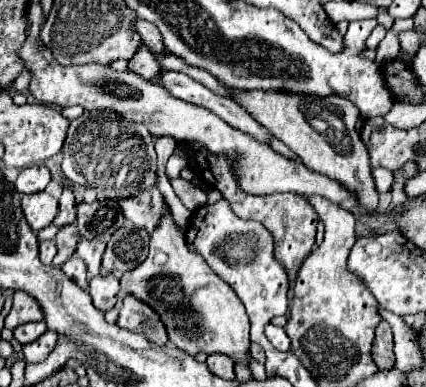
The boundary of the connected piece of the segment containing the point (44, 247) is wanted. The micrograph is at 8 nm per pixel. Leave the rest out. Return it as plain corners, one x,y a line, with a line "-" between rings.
45,240
45,242
41,242
41,254
39,254
41,262
49,266
51,260
53,260
53,256
55,256
55,242
53,242
53,240

